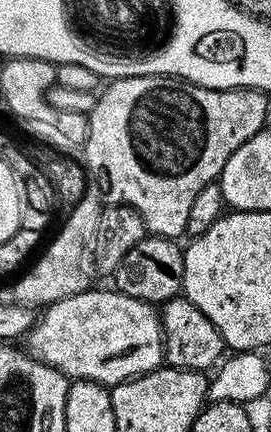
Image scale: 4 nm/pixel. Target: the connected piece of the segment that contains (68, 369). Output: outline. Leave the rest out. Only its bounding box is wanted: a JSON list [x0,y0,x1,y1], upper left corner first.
[25,290,164,386]

